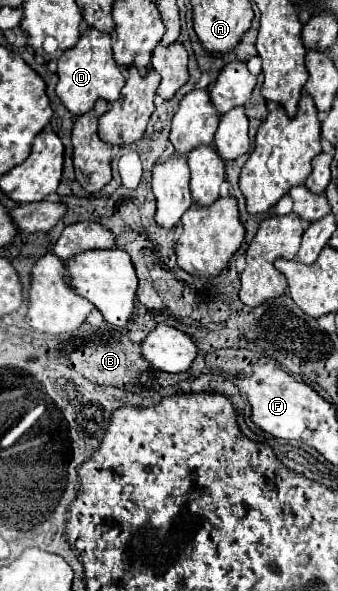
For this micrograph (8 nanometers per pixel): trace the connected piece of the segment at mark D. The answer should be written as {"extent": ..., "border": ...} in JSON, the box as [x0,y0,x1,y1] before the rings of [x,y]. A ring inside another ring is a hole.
{"extent":[57,29,125,117],"border":[[[87,29],[77,47],[73,47],[71,51],[65,51],[59,59],[59,67],[57,67],[57,95],[61,99],[61,103],[65,105],[67,111],[71,111],[75,117],[85,115],[87,111],[91,111],[91,107],[95,105],[97,99],[105,99],[107,103],[115,103],[121,97],[121,89],[125,85],[125,77],[123,71],[119,67],[115,67],[115,59],[113,59],[113,51],[111,51],[111,37],[95,31],[95,29]]]}

